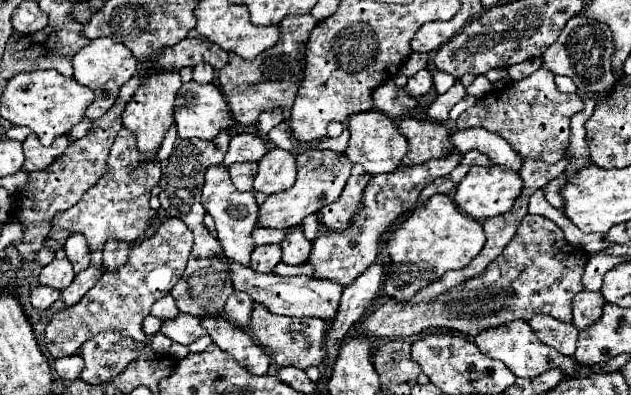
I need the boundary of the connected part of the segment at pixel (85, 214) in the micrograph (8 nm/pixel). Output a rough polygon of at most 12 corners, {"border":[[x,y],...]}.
{"border":[[118,131],[108,169],[54,229],[82,233],[90,251],[132,243],[152,219],[162,171],[136,137]]}

